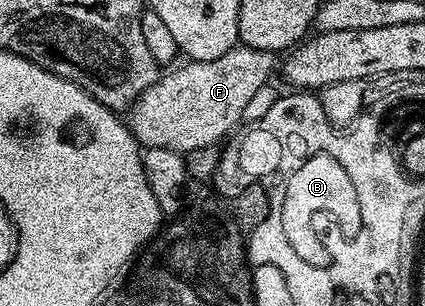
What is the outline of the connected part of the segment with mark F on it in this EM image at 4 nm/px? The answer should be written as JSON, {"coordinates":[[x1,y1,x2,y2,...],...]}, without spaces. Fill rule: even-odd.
{"coordinates":[[244,46,233,48,223,54,223,58,185,62,182,68,174,67,170,76,162,75,144,94,133,101,128,109,129,117,127,116,129,130,142,149,170,148,184,154,199,150,203,146,220,145,226,139,224,136,242,123,241,115,247,102,254,96,255,90,270,83,269,75,275,72,278,64,278,57,274,53]]}

